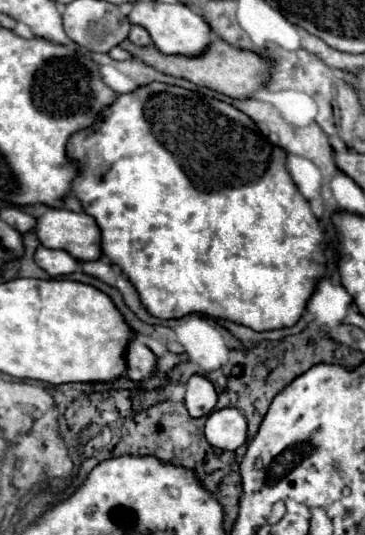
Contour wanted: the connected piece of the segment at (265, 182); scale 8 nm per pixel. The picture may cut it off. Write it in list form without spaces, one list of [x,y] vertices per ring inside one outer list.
[[[151,83],[139,87],[133,93],[119,95],[113,105],[99,113],[95,125],[75,133],[69,139],[67,153],[79,163],[79,175],[73,181],[73,195],[81,201],[81,205],[85,205],[85,213],[91,215],[101,227],[103,255],[107,255],[115,265],[119,265],[121,271],[135,285],[135,289],[139,289],[141,301],[151,315],[159,319],[181,319],[189,313],[203,313],[213,319],[227,319],[251,327],[253,331],[293,327],[299,321],[319,279],[325,277],[325,251],[321,247],[323,229],[319,227],[317,217],[311,213],[309,201],[299,193],[295,181],[291,179],[285,167],[287,153],[281,147],[269,143],[245,113],[213,97],[197,97],[193,101],[191,91],[165,83]]]

